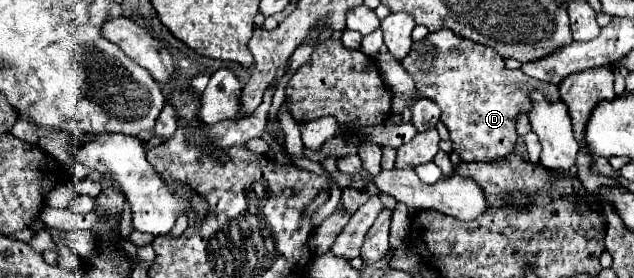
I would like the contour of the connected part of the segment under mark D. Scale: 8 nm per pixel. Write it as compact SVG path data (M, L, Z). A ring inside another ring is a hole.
M439 30L429 34L421 42L413 42L411 52L403 58L401 64L413 76L417 92L437 102L437 106L441 108L441 122L451 134L453 152L457 152L463 162L497 162L499 158L509 156L517 142L515 118L519 112L529 112L533 108L533 92L541 92L549 102L561 100L557 84L543 84L533 80L531 76L525 76L525 72L521 70L509 70L493 48L455 36L455 32L449 30Z

